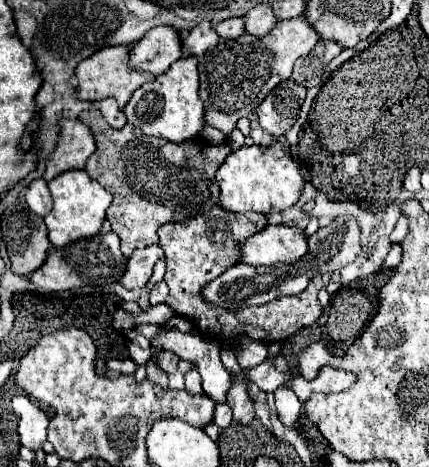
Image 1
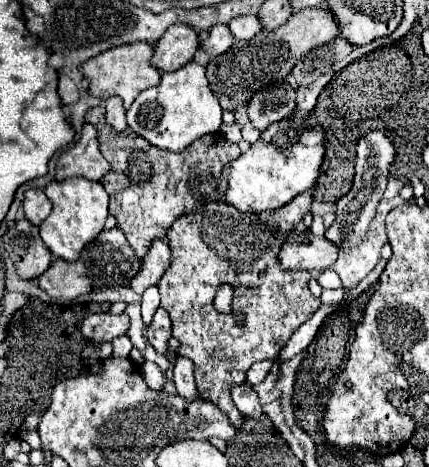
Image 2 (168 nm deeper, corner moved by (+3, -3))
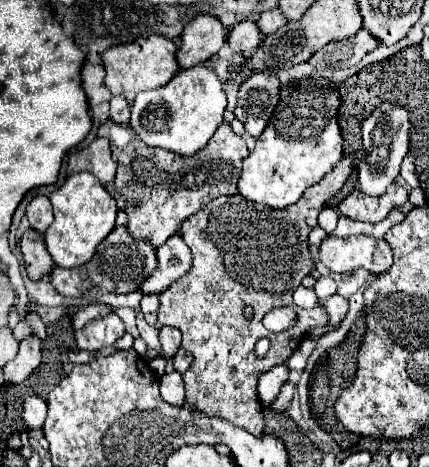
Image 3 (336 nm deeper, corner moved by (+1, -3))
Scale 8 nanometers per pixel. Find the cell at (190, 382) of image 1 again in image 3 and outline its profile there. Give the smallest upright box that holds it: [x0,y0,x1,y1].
[159,156,353,436]

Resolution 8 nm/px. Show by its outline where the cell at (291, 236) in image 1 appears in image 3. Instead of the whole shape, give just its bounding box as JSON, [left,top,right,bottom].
[319,236,393,274]

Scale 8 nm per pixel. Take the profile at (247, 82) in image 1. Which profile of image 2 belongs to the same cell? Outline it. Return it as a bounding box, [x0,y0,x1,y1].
[207,6,339,110]

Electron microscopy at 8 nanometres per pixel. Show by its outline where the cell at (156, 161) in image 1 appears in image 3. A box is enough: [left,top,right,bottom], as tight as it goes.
[99,120,249,248]

